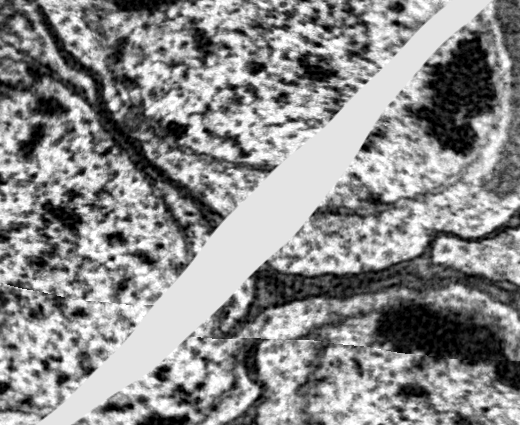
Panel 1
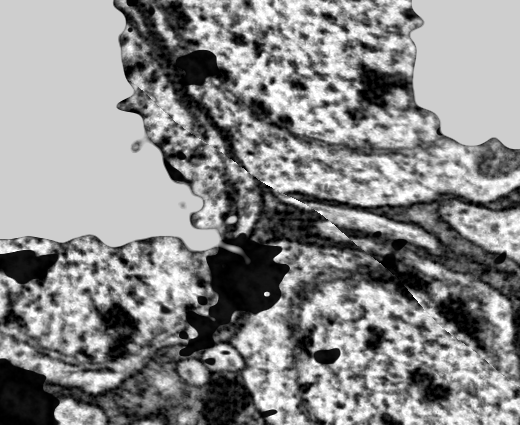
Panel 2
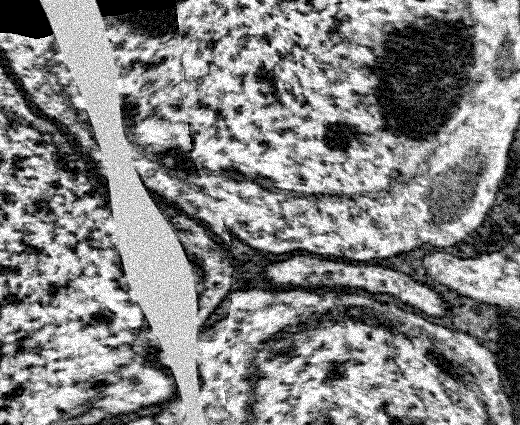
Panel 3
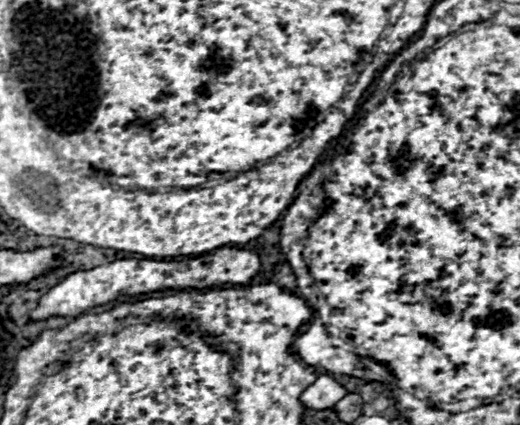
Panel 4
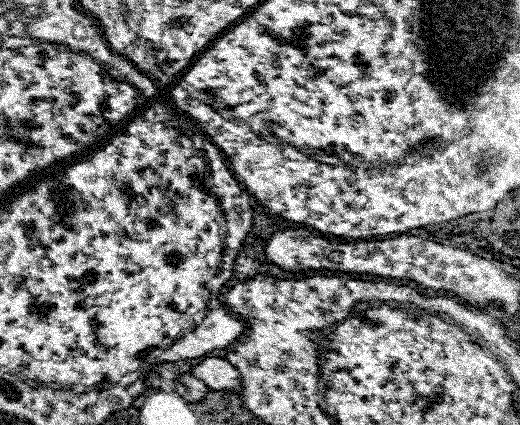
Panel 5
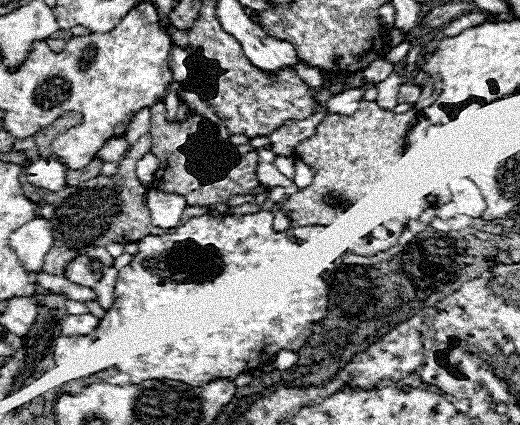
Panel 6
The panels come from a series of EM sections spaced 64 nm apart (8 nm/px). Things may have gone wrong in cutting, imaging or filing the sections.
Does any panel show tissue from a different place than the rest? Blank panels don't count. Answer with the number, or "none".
6

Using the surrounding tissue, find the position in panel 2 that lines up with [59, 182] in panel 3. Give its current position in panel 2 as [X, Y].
[133, 69]

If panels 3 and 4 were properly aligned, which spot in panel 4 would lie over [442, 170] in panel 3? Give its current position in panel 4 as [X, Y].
[37, 161]

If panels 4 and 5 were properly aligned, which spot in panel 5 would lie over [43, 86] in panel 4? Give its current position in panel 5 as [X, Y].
[481, 49]

